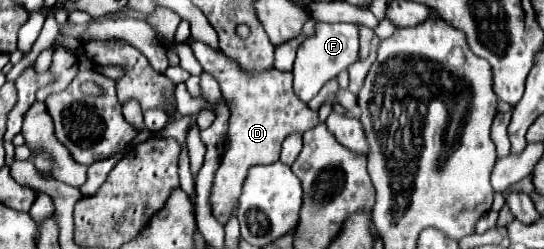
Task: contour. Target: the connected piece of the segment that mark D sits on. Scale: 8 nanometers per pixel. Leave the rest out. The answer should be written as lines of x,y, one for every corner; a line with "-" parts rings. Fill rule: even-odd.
192,42
190,48
194,56
202,64
204,72
212,74
218,80
220,92
230,102
230,146
222,154
220,168
214,174
212,190
210,190
210,210
212,216
226,224
230,214
238,206
238,198
242,194
242,184
248,174
248,168
254,164
270,164
280,158
282,140
292,132
306,132
318,124
318,114
312,112
292,90
292,74
270,68
270,72
250,74
240,68
236,60
226,58
222,50
214,50
204,42

